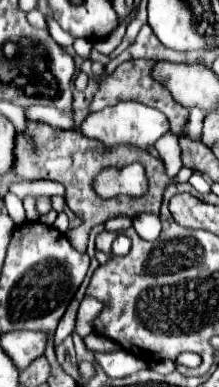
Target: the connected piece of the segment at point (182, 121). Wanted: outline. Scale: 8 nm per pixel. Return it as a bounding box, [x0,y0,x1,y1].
[90,60,188,136]

